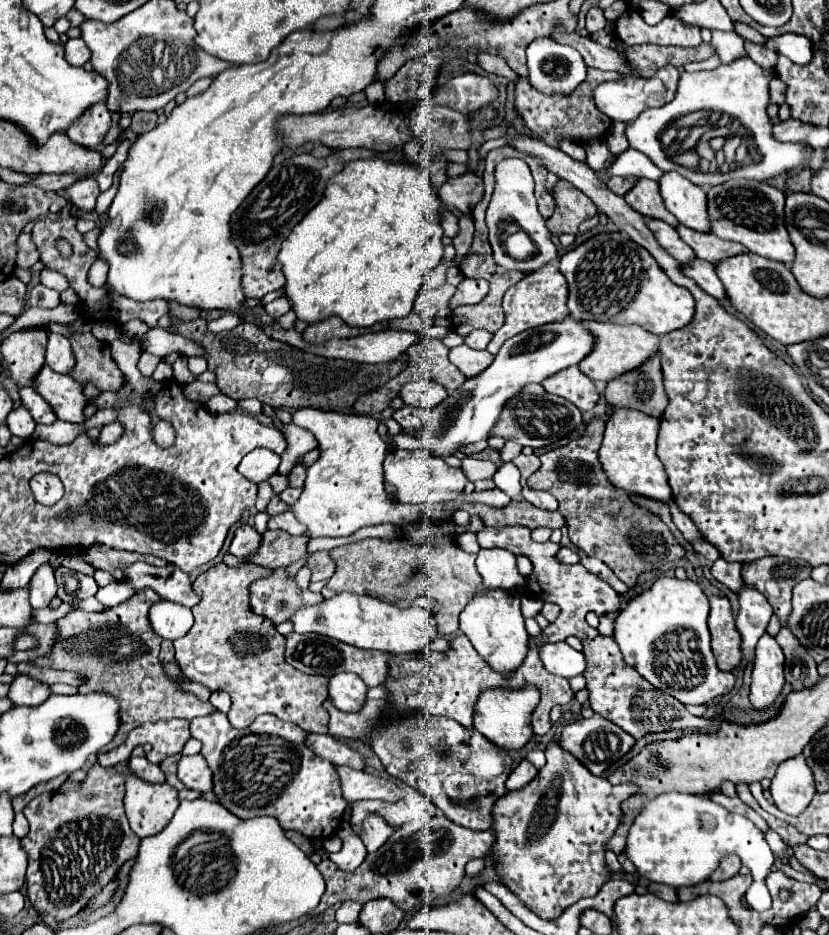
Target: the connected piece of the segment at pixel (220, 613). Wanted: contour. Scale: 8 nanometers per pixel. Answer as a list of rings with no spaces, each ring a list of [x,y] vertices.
[[[224,563],[212,567],[202,573],[194,581],[194,591],[202,597],[200,605],[194,611],[194,625],[188,635],[174,641],[176,659],[182,673],[188,679],[196,679],[210,691],[226,691],[232,697],[232,709],[228,713],[228,721],[236,729],[246,729],[258,715],[270,713],[280,721],[290,721],[302,727],[308,733],[328,733],[328,711],[322,707],[328,695],[328,679],[324,675],[306,675],[284,661],[284,645],[286,639],[276,631],[272,621],[266,617],[258,617],[252,613],[248,605],[248,587],[254,579],[268,577],[272,571],[264,567],[256,567],[250,563],[242,563],[240,567],[228,567]]]

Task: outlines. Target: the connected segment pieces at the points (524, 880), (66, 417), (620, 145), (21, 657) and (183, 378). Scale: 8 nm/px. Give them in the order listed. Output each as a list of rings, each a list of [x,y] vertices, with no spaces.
[[[558,741],[546,747],[546,765],[540,769],[536,779],[520,791],[510,791],[494,805],[494,825],[496,843],[492,847],[492,857],[496,859],[496,871],[502,875],[506,887],[516,893],[528,909],[532,909],[542,919],[556,919],[562,911],[584,897],[592,897],[608,881],[608,869],[604,863],[604,847],[614,835],[622,811],[620,803],[636,793],[636,785],[610,785],[604,777],[592,775],[572,753],[560,749]]]
[[[42,367],[34,379],[34,389],[52,405],[58,419],[68,423],[84,423],[84,407],[88,399],[82,393],[82,385],[72,377],[52,373],[52,369]]]
[[[614,121],[612,123],[612,129],[608,133],[608,145],[612,149],[612,153],[624,153],[630,145],[628,145],[628,139],[624,137],[624,129],[626,129],[628,123],[620,123],[620,121]]]
[[[34,623],[34,625],[30,625],[26,631],[32,633],[32,635],[36,635],[36,637],[40,639],[40,647],[34,649],[34,651],[24,651],[24,653],[14,651],[14,653],[8,657],[12,663],[20,663],[20,661],[26,661],[26,663],[28,663],[28,661],[34,661],[34,659],[38,659],[38,657],[48,657],[50,651],[52,651],[52,647],[54,647],[54,643],[56,643],[58,627],[56,627],[54,623],[50,623],[50,625],[38,625],[38,623]]]
[[[180,357],[172,367],[174,367],[174,377],[176,377],[176,381],[180,381],[180,385],[188,385],[188,383],[196,381],[196,377],[188,371],[184,357]]]

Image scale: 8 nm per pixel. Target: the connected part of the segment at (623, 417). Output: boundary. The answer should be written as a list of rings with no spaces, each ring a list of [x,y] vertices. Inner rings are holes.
[[[614,409],[614,415],[606,423],[602,447],[598,451],[598,461],[614,487],[624,489],[628,495],[642,495],[660,503],[670,503],[672,491],[666,479],[664,465],[656,455],[658,425],[660,419],[644,415],[640,411]]]

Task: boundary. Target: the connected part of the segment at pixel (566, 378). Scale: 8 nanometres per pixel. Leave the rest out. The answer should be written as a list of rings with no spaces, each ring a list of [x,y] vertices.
[[[578,365],[562,369],[560,373],[554,373],[552,377],[542,381],[542,387],[546,393],[560,395],[574,403],[582,413],[588,413],[594,409],[594,405],[600,401],[600,393],[594,387],[594,381],[586,377]]]

